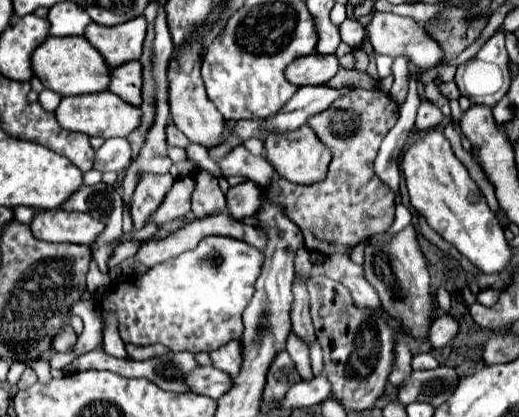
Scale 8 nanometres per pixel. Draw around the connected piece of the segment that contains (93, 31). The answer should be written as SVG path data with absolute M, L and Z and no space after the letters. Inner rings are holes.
M134 18L120 26L96 26L90 22L84 30L84 38L104 56L108 66L138 60L142 54L142 42L146 36L146 18Z

